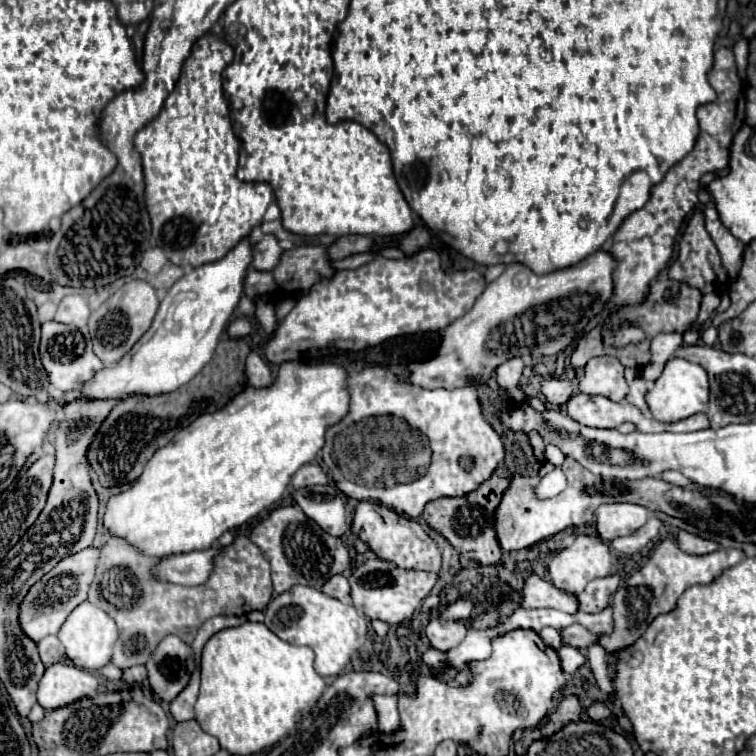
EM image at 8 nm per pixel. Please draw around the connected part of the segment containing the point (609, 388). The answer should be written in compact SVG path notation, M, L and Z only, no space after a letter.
M613 356L591 358L585 366L585 376L579 382L579 390L585 394L601 394L609 400L621 402L627 396L627 382L621 362Z

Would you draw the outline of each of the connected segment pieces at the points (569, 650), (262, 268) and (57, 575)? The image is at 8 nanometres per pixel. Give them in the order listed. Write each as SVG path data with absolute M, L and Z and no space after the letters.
M563 644L563 646L557 650L557 654L559 654L559 658L561 658L561 668L563 668L563 672L567 672L567 674L577 672L577 670L583 666L583 662L585 662L583 652L577 650L577 648L573 648L573 646L567 646L567 644Z
M267 234L263 236L261 242L257 242L253 246L253 260L251 260L251 266L259 272L269 272L273 270L273 266L277 266L279 262L279 256L281 256L281 248L279 248L279 242L273 234Z
M89 546L77 554L63 558L49 574L45 574L29 590L29 594L21 604L21 626L29 638L39 642L43 636L57 634L65 618L73 612L73 608L79 606L83 600L87 600L87 590L93 582L97 560L99 560L99 548Z

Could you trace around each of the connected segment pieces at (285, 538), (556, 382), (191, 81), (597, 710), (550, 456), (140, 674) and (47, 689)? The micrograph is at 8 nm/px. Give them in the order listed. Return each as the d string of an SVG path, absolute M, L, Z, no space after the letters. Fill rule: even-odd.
M299 506L275 508L263 522L259 522L249 538L261 548L263 556L271 564L273 592L281 594L295 584L321 588L335 574L343 574L349 568L349 552L341 538L327 534L317 522L307 518Z
M545 378L541 380L541 392L545 400L553 406L565 406L567 400L571 398L573 386L569 380L559 380L559 378Z
M215 34L201 36L183 64L175 90L167 96L159 116L149 122L133 140L135 150L143 160L145 174L145 204L153 224L155 246L167 252L167 258L177 266L201 266L221 260L233 250L255 226L263 222L263 214L273 200L273 190L265 182L241 182L237 180L239 140L231 130L229 108L223 96L221 72L231 64L233 48Z
M595 702L595 704L587 710L587 714L589 714L591 720L605 720L605 718L611 714L611 710L607 708L605 702Z
M547 444L547 446L545 446L545 460L549 460L549 462L555 464L555 466L561 466L563 460L565 460L565 456L563 456L563 452L561 452L557 446Z
M131 666L131 668L123 670L123 680L127 684L141 684L145 678L147 678L145 666Z
M57 662L49 666L41 678L37 702L45 710L57 710L75 700L93 698L97 694L97 688L99 688L97 676L77 666Z

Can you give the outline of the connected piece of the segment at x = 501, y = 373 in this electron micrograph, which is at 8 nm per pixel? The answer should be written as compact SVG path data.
M511 358L505 364L497 366L495 376L497 376L497 384L505 390L505 394L509 398L515 398L517 402L525 400L523 392L519 390L519 380L521 380L521 370L523 370L523 360L521 358Z

